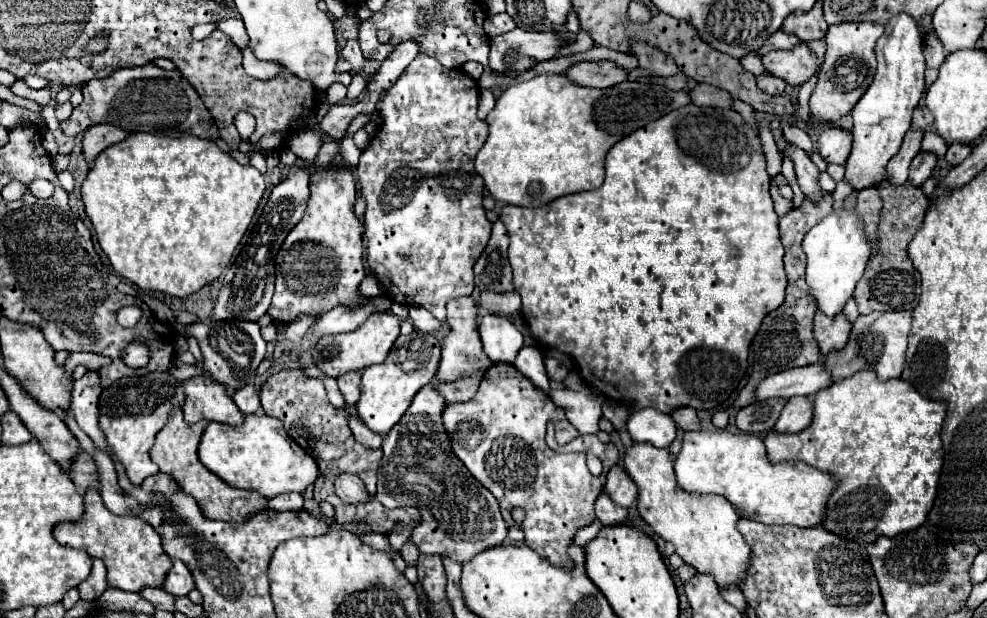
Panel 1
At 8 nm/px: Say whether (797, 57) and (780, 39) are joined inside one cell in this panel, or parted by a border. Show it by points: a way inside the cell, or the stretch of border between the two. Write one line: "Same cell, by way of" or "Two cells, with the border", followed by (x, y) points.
Two cells, with the border (761, 57), (764, 54), (767, 54), (768, 52), (774, 50), (792, 50), (792, 48), (795, 48), (796, 46), (799, 46), (802, 43)

